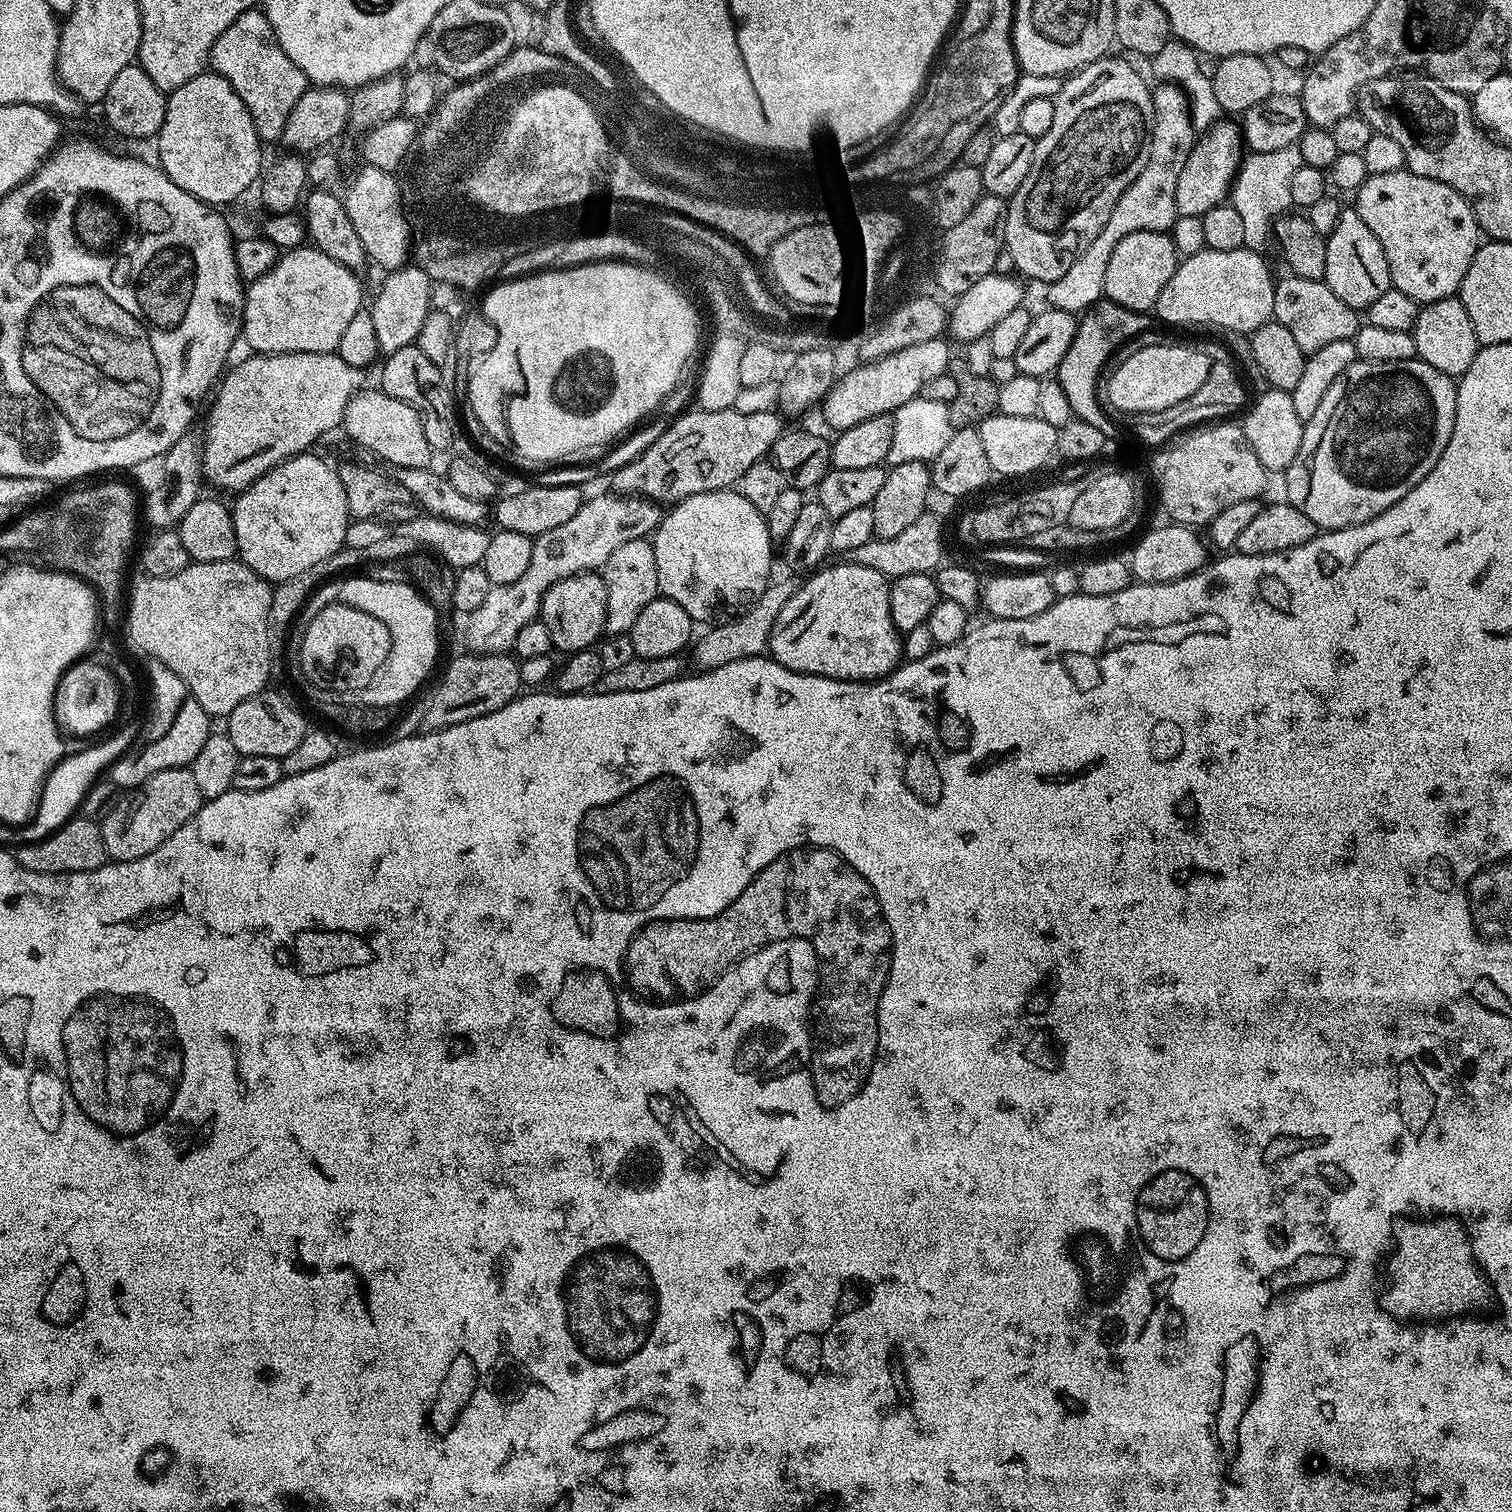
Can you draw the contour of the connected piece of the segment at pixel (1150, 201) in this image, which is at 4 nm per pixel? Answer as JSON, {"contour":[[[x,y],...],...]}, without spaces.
{"contour":[[[1161,83],[1152,93],[1154,102],[1154,126],[1150,142],[1150,158],[1142,166],[1142,174],[1118,198],[1106,226],[1098,233],[1098,238],[1062,274],[1062,278],[1052,280],[1048,288],[1047,303],[1053,308],[1073,314],[1083,313],[1084,309],[1095,304],[1104,296],[1106,266],[1110,263],[1110,254],[1126,234],[1138,234],[1142,231],[1168,232],[1176,221],[1174,193],[1178,187],[1178,178],[1186,167],[1186,158],[1190,158],[1192,147],[1198,139],[1198,129],[1192,124],[1191,106],[1187,94],[1175,83]]]}

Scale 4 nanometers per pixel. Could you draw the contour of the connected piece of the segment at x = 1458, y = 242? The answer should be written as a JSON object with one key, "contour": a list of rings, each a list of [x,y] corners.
{"contour":[[[1401,170],[1394,174],[1370,174],[1366,178],[1366,182],[1362,182],[1362,186],[1354,193],[1354,200],[1356,200],[1354,201],[1356,212],[1362,214],[1362,222],[1366,222],[1366,226],[1370,226],[1370,230],[1374,230],[1374,238],[1378,238],[1378,242],[1382,242],[1386,262],[1390,266],[1390,278],[1392,279],[1393,288],[1397,288],[1399,292],[1410,298],[1414,298],[1417,304],[1421,306],[1433,304],[1435,300],[1446,300],[1455,297],[1459,293],[1462,278],[1466,278],[1466,270],[1470,270],[1470,262],[1474,262],[1474,254],[1482,243],[1480,224],[1476,221],[1474,210],[1468,204],[1465,196],[1460,196],[1453,188],[1442,182],[1434,182],[1434,178],[1422,178],[1413,172]]]}

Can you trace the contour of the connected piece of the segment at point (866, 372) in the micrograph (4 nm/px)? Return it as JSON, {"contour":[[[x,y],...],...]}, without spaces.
{"contour":[[[944,338],[918,342],[918,346],[906,346],[906,350],[898,350],[881,360],[857,363],[857,368],[850,369],[844,377],[841,375],[823,396],[825,422],[832,430],[858,426],[858,422],[866,422],[866,418],[887,416],[906,402],[917,399],[925,382],[949,371],[954,353],[947,343]]]}

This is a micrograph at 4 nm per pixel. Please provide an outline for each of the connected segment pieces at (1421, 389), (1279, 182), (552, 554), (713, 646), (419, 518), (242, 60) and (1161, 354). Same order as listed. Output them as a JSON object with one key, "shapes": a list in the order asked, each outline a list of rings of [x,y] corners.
{"shapes":[[[[1357,358],[1345,372],[1338,374],[1334,386],[1330,386],[1330,390],[1326,390],[1326,395],[1322,398],[1318,410],[1314,410],[1314,414],[1304,425],[1302,446],[1298,450],[1294,462],[1290,462],[1290,466],[1282,476],[1284,488],[1288,491],[1287,503],[1302,510],[1302,514],[1311,518],[1317,529],[1320,530],[1349,528],[1351,524],[1361,524],[1378,518],[1378,514],[1382,514],[1382,510],[1390,510],[1390,506],[1394,506],[1394,502],[1406,498],[1406,494],[1410,494],[1410,490],[1414,490],[1414,486],[1418,486],[1418,482],[1422,482],[1422,478],[1426,478],[1426,474],[1430,474],[1430,470],[1434,470],[1434,466],[1438,466],[1438,458],[1442,458],[1442,450],[1446,450],[1446,446],[1450,442],[1450,434],[1454,430],[1456,385],[1457,381],[1453,377],[1442,374],[1442,370],[1434,370],[1434,366],[1430,366],[1425,360],[1419,358],[1402,362],[1370,362]]],[[[1292,145],[1273,153],[1251,153],[1242,161],[1229,193],[1230,204],[1243,219],[1244,247],[1252,252],[1263,253],[1270,238],[1273,222],[1291,209],[1291,179],[1304,163],[1299,145]]],[[[611,494],[612,496],[592,496],[589,495],[585,499],[584,505],[578,510],[578,514],[574,514],[574,518],[570,518],[570,522],[566,522],[563,526],[558,526],[554,530],[546,530],[546,534],[535,537],[532,542],[532,553],[530,554],[530,566],[526,570],[526,574],[522,574],[522,578],[518,578],[518,582],[513,584],[497,584],[492,587],[490,594],[486,594],[485,601],[482,606],[478,606],[478,610],[467,613],[466,620],[468,620],[468,629],[464,632],[464,640],[468,643],[467,651],[472,654],[479,654],[485,656],[486,654],[498,654],[499,652],[507,653],[509,649],[515,645],[518,638],[518,630],[522,630],[522,626],[526,626],[530,621],[537,619],[540,615],[540,603],[546,594],[546,590],[550,590],[550,586],[554,586],[554,582],[558,582],[562,578],[570,578],[579,572],[595,572],[603,569],[605,562],[610,558],[610,554],[614,554],[614,550],[618,550],[618,546],[622,546],[622,542],[634,542],[635,540],[643,540],[651,537],[656,531],[656,527],[660,525],[662,519],[661,505],[643,499],[639,496],[630,496],[627,494]]],[[[784,580],[781,584],[769,583],[768,588],[753,604],[741,611],[735,618],[728,618],[725,624],[717,623],[709,627],[708,632],[696,644],[696,668],[702,672],[709,672],[718,666],[726,666],[730,662],[738,662],[742,658],[765,655],[768,639],[772,636],[774,626],[778,622],[778,614],[782,614],[782,606],[795,594],[797,585]]],[[[418,514],[410,522],[401,524],[383,524],[375,518],[370,520],[349,519],[346,526],[344,547],[354,550],[366,550],[366,546],[374,546],[382,542],[382,538],[411,538],[417,546],[423,546],[429,553],[435,554],[451,568],[462,569],[466,566],[483,564],[486,558],[486,546],[490,546],[490,532],[487,527],[462,526],[458,522],[450,522],[446,518],[438,518],[427,514]]],[[[259,7],[238,14],[238,18],[218,34],[218,42],[212,47],[210,68],[234,86],[234,94],[238,94],[246,110],[250,110],[254,130],[264,142],[279,141],[283,137],[290,110],[294,110],[298,98],[302,98],[310,86],[306,74],[302,74],[278,46],[270,22]]],[[[1173,342],[1148,346],[1121,364],[1115,365],[1111,369],[1112,373],[1111,371],[1107,373],[1109,405],[1123,412],[1171,413],[1187,405],[1194,390],[1198,390],[1198,386],[1206,382],[1206,374],[1210,374],[1212,362],[1213,357],[1207,356],[1200,348],[1187,348],[1184,344],[1173,344]]]]}

